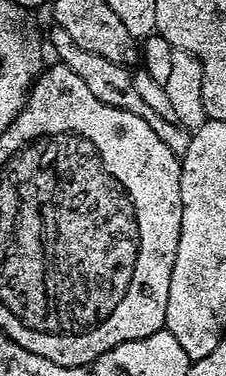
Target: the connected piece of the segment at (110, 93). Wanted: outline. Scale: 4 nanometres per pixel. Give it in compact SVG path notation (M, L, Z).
M54 24L50 29L50 33L47 33L47 41L51 46L52 52L53 49L57 52L56 60L75 71L83 79L83 83L87 83L87 87L91 91L91 95L95 95L95 99L99 99L116 109L126 109L142 117L159 135L159 139L163 139L163 143L167 143L167 147L173 149L174 153L183 155L189 150L190 130L185 130L177 119L159 115L159 112L155 111L152 100L147 96L146 90L144 93L137 86L136 79L129 74L132 72L126 66L116 65L111 63L111 59L103 59L103 55L95 55L91 51L79 48L71 39L71 35L67 35L67 31L63 31L63 27Z

